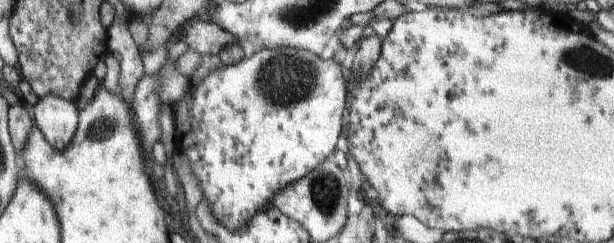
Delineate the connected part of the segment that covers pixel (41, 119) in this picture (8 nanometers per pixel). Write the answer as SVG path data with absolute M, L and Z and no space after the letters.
M46 95L34 105L34 123L42 131L46 142L49 142L54 150L62 152L74 138L79 116L75 103L56 95Z

